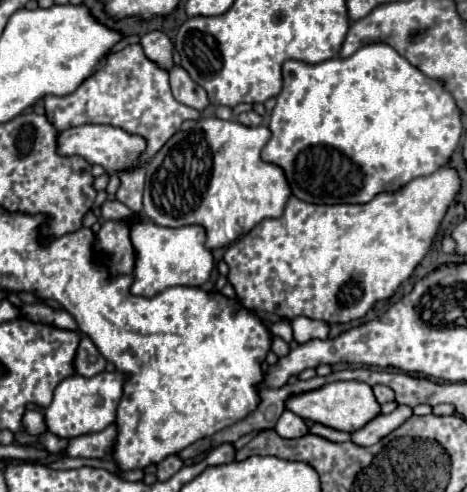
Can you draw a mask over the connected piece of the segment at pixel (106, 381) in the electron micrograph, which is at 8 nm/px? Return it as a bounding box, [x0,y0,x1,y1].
[45,372,127,438]

